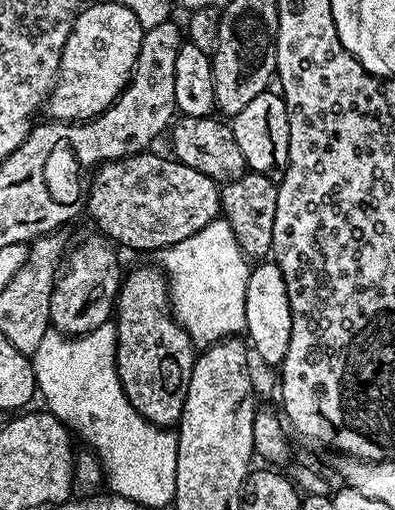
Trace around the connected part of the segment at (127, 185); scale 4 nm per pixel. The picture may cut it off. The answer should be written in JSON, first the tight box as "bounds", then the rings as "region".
{"bounds":[86,152,221,252],"region":[[[145,152],[132,154],[128,158],[119,158],[113,162],[105,162],[95,171],[96,179],[92,187],[86,190],[86,214],[96,221],[95,229],[111,240],[117,247],[129,246],[132,250],[150,250],[157,252],[170,245],[201,232],[215,218],[221,217],[221,187],[210,176],[202,176],[194,168],[186,168],[186,164],[163,158],[160,154]]]}

